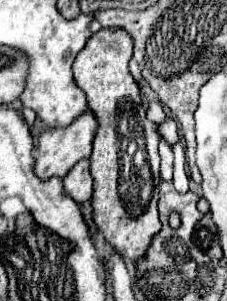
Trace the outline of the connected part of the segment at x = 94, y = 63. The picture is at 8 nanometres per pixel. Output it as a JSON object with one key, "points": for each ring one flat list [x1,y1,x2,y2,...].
{"points":[[121,27,101,29,95,35,91,35,85,49,77,55,77,59,73,63,73,75,75,75,75,83,85,91,87,103,99,121,99,129,95,133,93,153,91,153,91,175,95,181,95,185,93,185,93,189,95,189,93,191,93,219,95,219,97,227,101,229,101,233,105,235,107,243,115,251,119,251,123,257,127,257,131,263,135,263,137,257,141,257,147,251,151,237,155,233,159,233,159,229,161,229,161,221,159,221,159,213,157,213,157,195,133,197,135,201,129,201,129,207,127,207,127,201,125,201,127,197,123,193,127,193,127,187,129,187,129,199,131,199,131,193,135,195,137,189,141,189,141,187,147,189,147,193,149,193,149,185,151,185,151,191,155,189,155,181,159,181,157,145,159,145,161,137,159,137,153,123,149,125,149,129,143,129,147,119,145,119,145,109,139,109,141,107,139,87,129,73,131,55,133,55,133,39,125,29,121,29]]}

